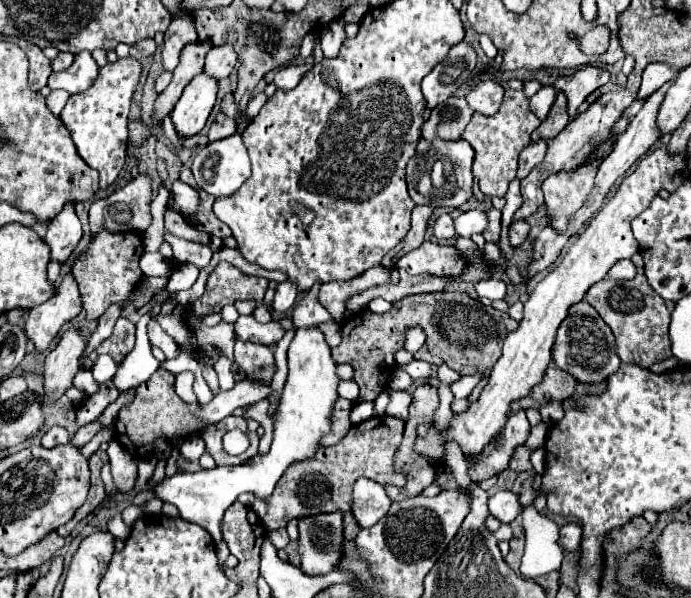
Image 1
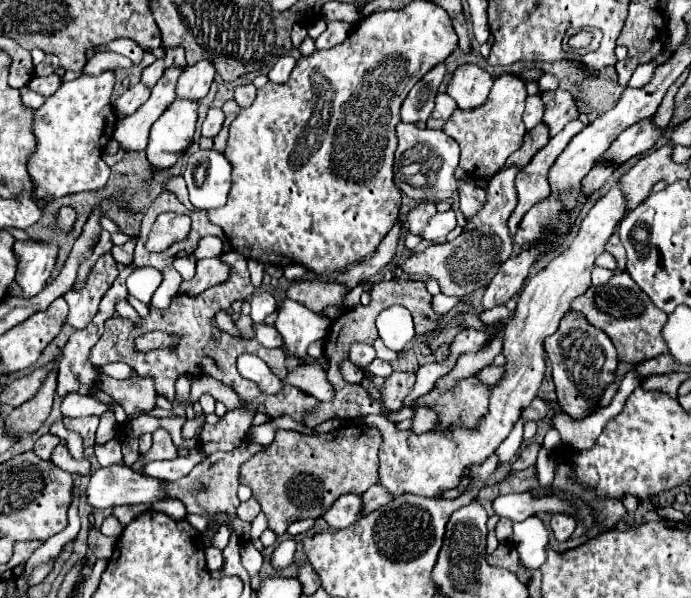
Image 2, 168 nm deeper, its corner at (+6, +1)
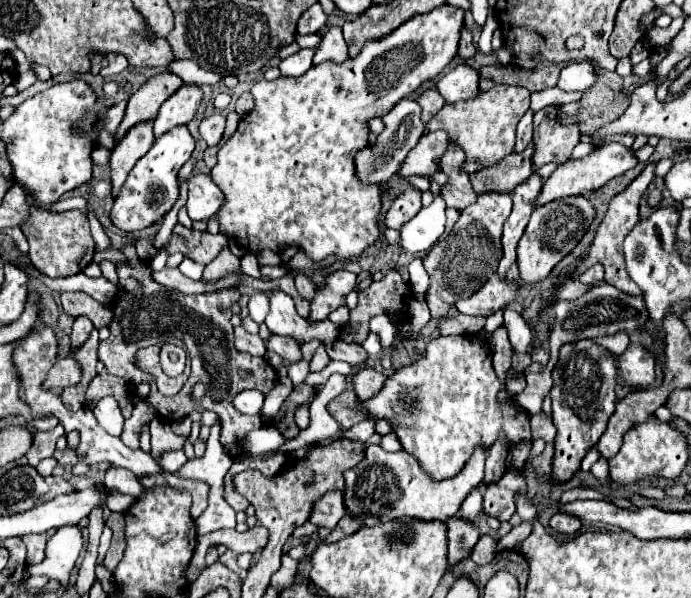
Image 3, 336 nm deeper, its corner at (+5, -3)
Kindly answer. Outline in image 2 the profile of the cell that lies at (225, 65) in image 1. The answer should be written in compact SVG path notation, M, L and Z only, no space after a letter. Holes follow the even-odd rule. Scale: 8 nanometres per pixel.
M199 60L199 64L187 66L177 82L177 98L201 100L203 96L207 96L215 74L215 66L211 66L211 62L207 60Z

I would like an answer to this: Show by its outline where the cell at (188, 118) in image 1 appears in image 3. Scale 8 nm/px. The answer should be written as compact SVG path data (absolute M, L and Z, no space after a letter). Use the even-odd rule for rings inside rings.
M176 126L164 136L160 136L154 142L152 150L146 156L142 156L140 162L136 162L120 194L116 196L110 210L112 224L124 232L138 232L156 224L162 216L166 216L172 210L174 202L178 200L178 172L184 166L184 162L192 156L192 150L194 138L190 136L186 126Z

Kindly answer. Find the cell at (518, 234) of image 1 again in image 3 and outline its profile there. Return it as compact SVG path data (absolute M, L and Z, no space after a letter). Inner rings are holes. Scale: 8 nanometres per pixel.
M570 196L570 198L560 198L554 202L548 202L544 206L534 208L530 222L526 226L524 236L518 242L516 248L516 264L520 270L520 280L526 284L538 284L542 282L552 268L574 250L574 246L582 240L586 234L588 226L594 220L594 206L588 198L584 196Z

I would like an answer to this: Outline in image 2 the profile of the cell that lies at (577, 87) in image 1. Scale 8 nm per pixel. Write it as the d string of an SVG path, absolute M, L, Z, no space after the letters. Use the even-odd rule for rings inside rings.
M569 90L543 92L541 98L543 98L543 104L545 104L543 122L549 126L551 136L561 132L567 122L571 122L571 120L575 120L579 116L577 100Z

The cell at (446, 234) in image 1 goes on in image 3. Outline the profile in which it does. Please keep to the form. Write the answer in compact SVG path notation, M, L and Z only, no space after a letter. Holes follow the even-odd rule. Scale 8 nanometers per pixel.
M406 188L404 192L400 192L396 196L396 200L392 202L390 210L384 216L384 226L386 228L400 228L404 222L408 222L412 216L416 216L416 212L422 208L420 202L420 190L416 188Z

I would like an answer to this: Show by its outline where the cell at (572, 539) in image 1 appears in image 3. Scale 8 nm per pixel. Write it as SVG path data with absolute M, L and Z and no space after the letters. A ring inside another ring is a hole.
M556 512L552 518L550 518L550 526L554 532L562 532L562 534L574 534L580 530L582 522L580 518L576 516L568 516L564 512Z

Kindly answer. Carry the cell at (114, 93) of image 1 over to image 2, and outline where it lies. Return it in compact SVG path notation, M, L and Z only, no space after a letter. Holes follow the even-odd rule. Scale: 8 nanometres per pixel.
M105 70L97 76L83 74L71 82L63 82L61 88L47 98L47 102L35 110L33 132L37 138L37 152L29 160L29 174L37 182L37 196L67 196L75 192L101 190L109 176L111 168L103 162L103 146L107 144L117 122L113 110L113 86L115 72Z

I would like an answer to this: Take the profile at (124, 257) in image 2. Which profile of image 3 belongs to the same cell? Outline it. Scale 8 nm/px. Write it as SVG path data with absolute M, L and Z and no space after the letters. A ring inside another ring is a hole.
M134 244L124 246L124 254L130 260L130 266L118 264L118 274L136 278L140 282L142 290L138 290L136 294L120 290L116 300L112 302L114 316L108 324L110 336L104 342L100 342L100 346L98 346L98 356L104 362L106 370L114 376L124 378L130 386L148 382L152 386L148 402L154 406L160 420L172 424L174 420L186 418L190 414L190 410L212 410L220 418L220 426L222 426L220 442L222 444L242 442L250 430L260 428L260 416L246 416L246 414L238 412L232 404L234 396L240 394L242 390L250 390L250 388L256 388L262 394L268 394L268 390L272 390L276 384L276 380L274 380L276 376L274 376L272 366L264 358L256 358L246 352L238 352L234 348L234 328L230 324L230 318L232 318L230 308L234 302L238 302L240 290L226 288L226 290L210 292L210 294L184 296L184 294L164 288L162 284L152 280L148 268L138 262ZM178 336L190 350L192 376L188 378L188 382L176 396L168 398L158 392L154 378L136 366L136 352L140 348L146 348L146 346L152 346L156 342L164 342L170 338L178 338ZM240 370L248 370L252 376L240 378L240 374L238 374ZM196 382L202 382L206 386L206 394L198 402L192 398L192 388Z

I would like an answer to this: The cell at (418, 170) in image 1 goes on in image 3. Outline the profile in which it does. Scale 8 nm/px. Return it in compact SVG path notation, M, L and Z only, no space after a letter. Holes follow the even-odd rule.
M444 130L424 132L420 142L408 152L408 156L400 168L400 174L402 176L430 174L432 180L436 180L438 184L444 184L446 176L442 172L438 172L438 168L440 168L438 160L446 152L446 144L448 144L448 134Z

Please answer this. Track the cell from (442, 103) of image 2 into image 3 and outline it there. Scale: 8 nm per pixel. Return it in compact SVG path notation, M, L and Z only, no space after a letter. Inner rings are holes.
M430 86L428 90L424 90L424 92L416 98L416 102L418 102L420 108L422 108L422 122L424 122L424 124L444 106L444 98L440 96L440 92L438 92L434 86Z

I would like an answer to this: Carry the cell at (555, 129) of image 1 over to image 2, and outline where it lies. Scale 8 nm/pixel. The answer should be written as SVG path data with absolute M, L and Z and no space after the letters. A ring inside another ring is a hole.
M541 122L541 124L537 124L533 130L527 132L523 146L521 146L517 152L511 154L511 160L507 160L505 166L511 166L511 164L515 164L515 166L525 166L547 142L549 142L549 128L547 128L547 124Z

